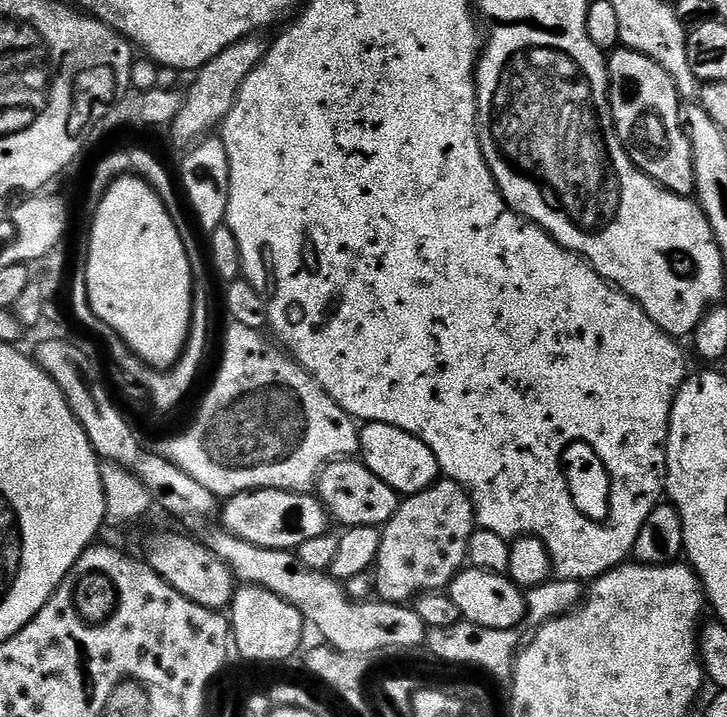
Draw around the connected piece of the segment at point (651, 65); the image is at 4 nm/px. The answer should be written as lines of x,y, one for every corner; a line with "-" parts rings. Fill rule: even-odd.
620,46
607,57
608,62
608,101
612,104
612,117
616,123
616,133
630,154
636,167
650,177
656,184
661,184
667,192
679,196
691,197
696,191
694,182
694,162
692,147
682,115
682,101
674,86
674,78
662,70
658,62
646,58
640,52
631,52
629,48

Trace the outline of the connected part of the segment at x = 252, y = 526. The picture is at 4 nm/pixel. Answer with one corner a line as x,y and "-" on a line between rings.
258,488
254,492
240,492
227,497
222,504
224,531
250,542
254,546
274,550
295,550
309,538
329,535
330,517
324,503
308,492
287,492
273,488

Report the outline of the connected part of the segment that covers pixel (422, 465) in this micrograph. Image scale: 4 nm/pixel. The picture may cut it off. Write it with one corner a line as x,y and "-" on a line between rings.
365,423
359,429
360,433
360,450
359,459
386,486
400,493
401,497
407,498
426,491
431,484
435,484
441,479
442,473
430,446
414,434
406,434
406,430
398,430
398,426
386,426
385,424

